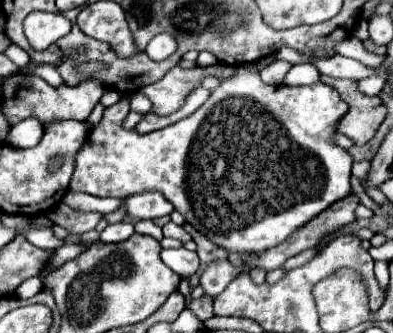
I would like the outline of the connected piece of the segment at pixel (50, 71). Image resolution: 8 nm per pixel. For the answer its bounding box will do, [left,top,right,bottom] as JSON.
[34,65,64,87]

